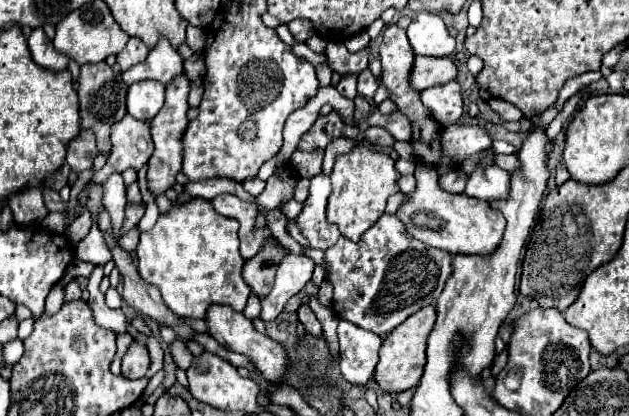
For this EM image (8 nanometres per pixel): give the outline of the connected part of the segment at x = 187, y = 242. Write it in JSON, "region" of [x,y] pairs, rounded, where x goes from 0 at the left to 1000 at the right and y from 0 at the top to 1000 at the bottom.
{"region":[[[310,476],[300,490],[272,500],[272,510],[256,519],[237,558],[224,563],[224,577],[218,591],[221,659],[231,678],[237,678],[256,697],[259,726],[288,764],[326,769],[335,731],[361,731],[370,745],[386,750],[399,697],[383,663],[383,644],[386,644],[390,625],[380,611],[377,553],[380,553],[380,534],[345,514],[332,481]]]}

